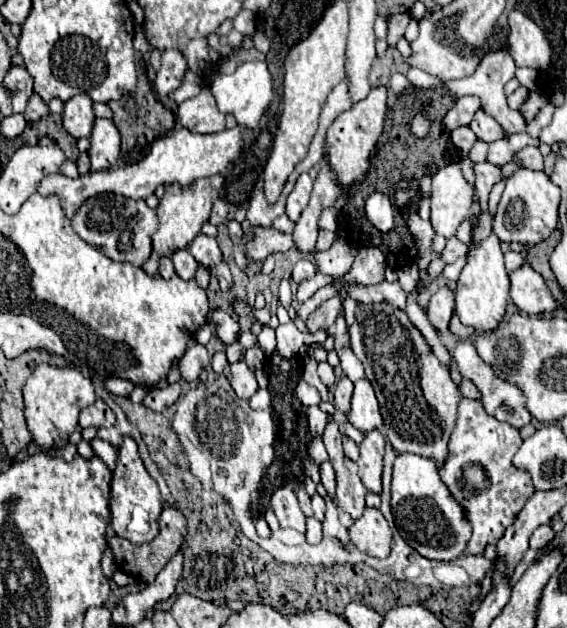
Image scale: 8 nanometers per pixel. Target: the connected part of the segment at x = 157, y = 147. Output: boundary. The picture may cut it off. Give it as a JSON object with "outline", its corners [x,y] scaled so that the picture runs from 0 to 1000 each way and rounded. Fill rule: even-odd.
{"outline":[[[416,201],[409,207],[392,207],[381,213],[339,213],[335,207],[317,204],[314,210],[300,210],[300,213],[272,223],[261,248],[254,248],[247,258],[222,261],[212,268],[176,271],[176,274],[155,274],[138,283],[120,283],[113,277],[92,277],[71,290],[67,306],[74,312],[88,312],[88,309],[102,312],[113,328],[113,341],[120,347],[127,347],[134,341],[134,334],[141,331],[141,325],[148,325],[148,318],[183,309],[183,306],[215,309],[233,318],[254,318],[265,309],[272,309],[275,296],[282,296],[282,293],[293,296],[293,293],[314,290],[317,296],[335,296],[349,283],[363,283],[363,280],[395,274],[402,258],[423,245],[423,236],[430,229],[423,220],[423,210],[427,210],[427,201]]]}

